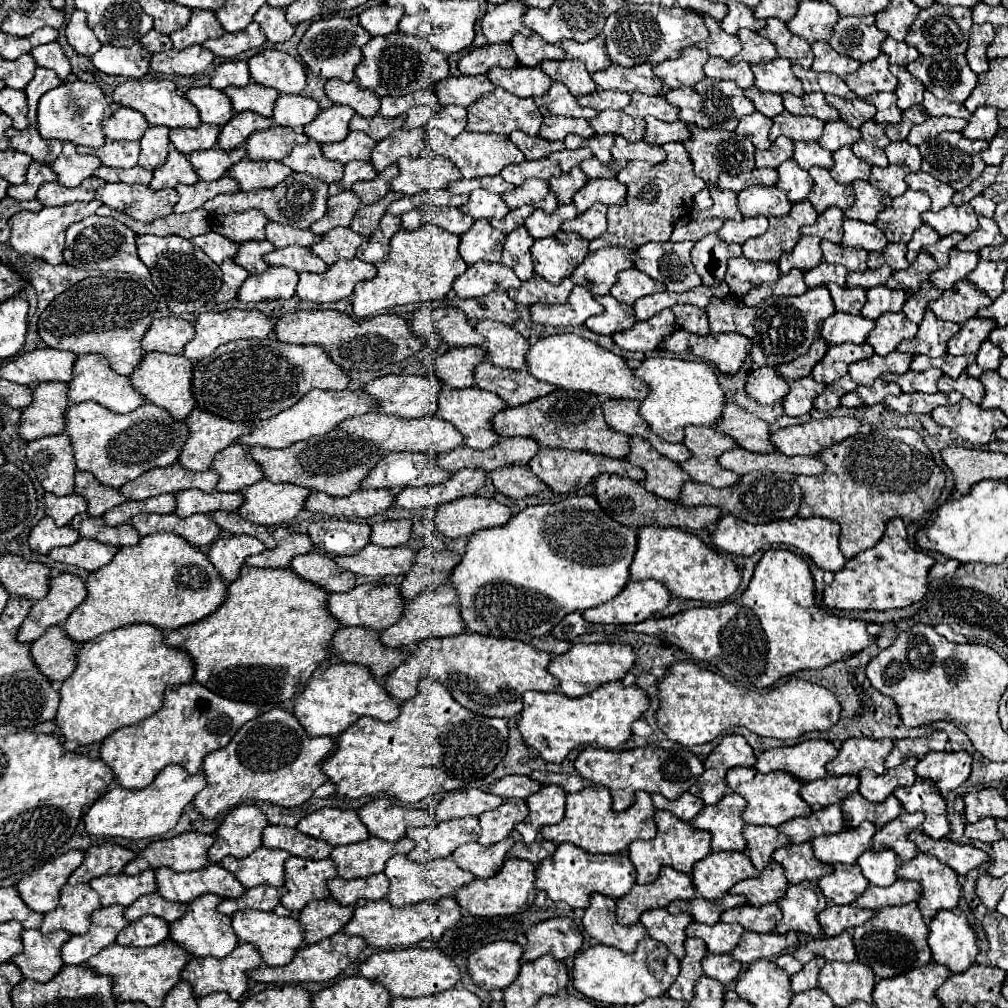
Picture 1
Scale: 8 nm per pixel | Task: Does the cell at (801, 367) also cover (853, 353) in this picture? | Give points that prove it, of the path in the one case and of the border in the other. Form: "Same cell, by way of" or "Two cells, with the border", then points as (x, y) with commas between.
Two cells, with the border (811, 376), (813, 367), (825, 356), (828, 346)

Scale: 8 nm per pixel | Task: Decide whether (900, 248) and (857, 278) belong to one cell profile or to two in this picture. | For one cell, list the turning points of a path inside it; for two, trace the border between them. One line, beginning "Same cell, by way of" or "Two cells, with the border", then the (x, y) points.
Two cells, with the border (868, 268), (879, 268), (883, 265), (888, 265), (894, 272)

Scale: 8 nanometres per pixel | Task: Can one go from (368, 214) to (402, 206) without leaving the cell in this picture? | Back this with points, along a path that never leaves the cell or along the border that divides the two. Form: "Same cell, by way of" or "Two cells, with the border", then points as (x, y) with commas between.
Two cells, with the border (387, 212), (389, 205), (391, 205), (393, 201), (398, 201), (399, 199), (402, 199), (404, 196)

